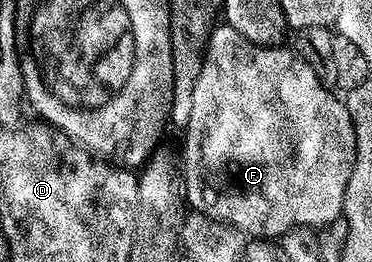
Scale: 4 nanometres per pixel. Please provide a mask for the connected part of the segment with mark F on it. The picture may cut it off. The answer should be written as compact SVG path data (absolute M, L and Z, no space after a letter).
M216 24L211 28L211 34L208 38L207 50L204 53L204 63L202 64L202 70L198 75L198 82L194 86L194 96L191 101L190 120L188 125L183 127L182 134L184 134L184 162L182 158L182 189L187 202L187 205L191 207L195 213L205 214L218 220L219 222L225 222L230 224L234 228L238 228L243 232L245 236L252 240L276 240L280 235L288 230L291 226L311 226L313 228L319 228L321 226L327 226L329 222L333 222L334 219L341 217L344 209L344 197L346 196L346 186L348 177L351 174L352 164L355 162L355 132L354 124L351 122L350 112L347 110L345 103L340 98L336 99L337 95L333 93L331 89L325 83L318 80L318 76L314 76L314 68L310 68L310 64L306 64L306 60L302 60L296 55L295 49L288 48L284 50L283 45L279 46L259 46L254 44L250 40L246 40L246 36L242 36L242 32L234 32L234 28L230 28L227 24Z

